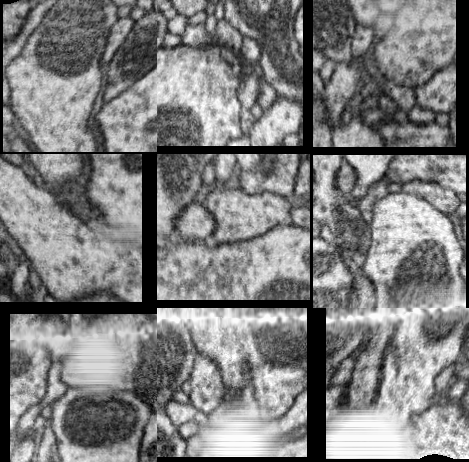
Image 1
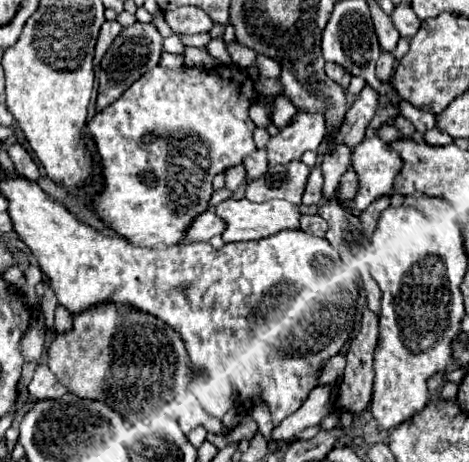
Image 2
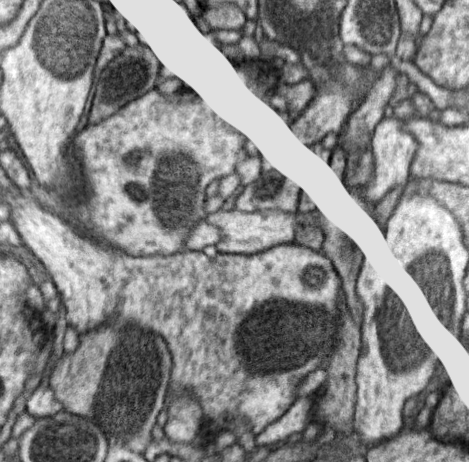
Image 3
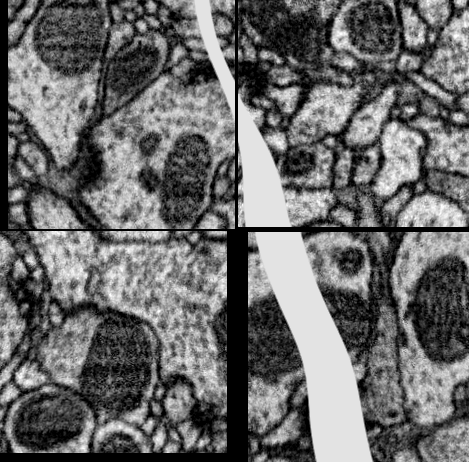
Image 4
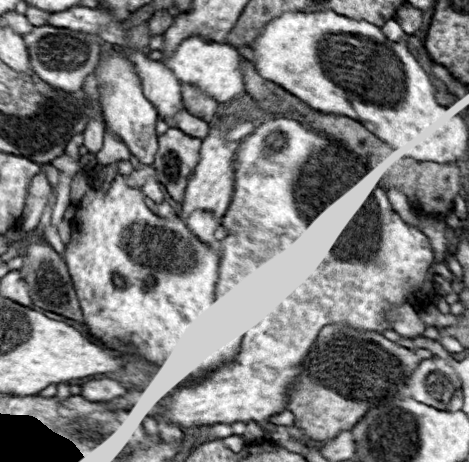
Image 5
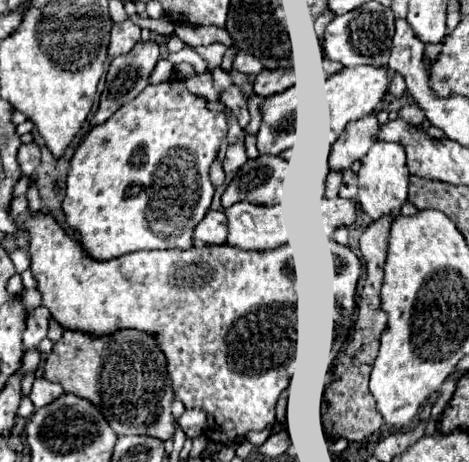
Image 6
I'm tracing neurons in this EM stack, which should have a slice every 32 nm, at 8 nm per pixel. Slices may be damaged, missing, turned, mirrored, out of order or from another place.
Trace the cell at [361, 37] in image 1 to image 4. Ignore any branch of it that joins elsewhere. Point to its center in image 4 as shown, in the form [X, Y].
[409, 62]

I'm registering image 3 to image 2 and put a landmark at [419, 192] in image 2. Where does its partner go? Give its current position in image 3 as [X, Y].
[435, 177]

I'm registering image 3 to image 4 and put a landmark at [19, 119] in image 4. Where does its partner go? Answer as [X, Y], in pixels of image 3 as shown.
[3, 126]

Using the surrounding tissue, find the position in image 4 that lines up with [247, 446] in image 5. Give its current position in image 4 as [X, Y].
[21, 287]

